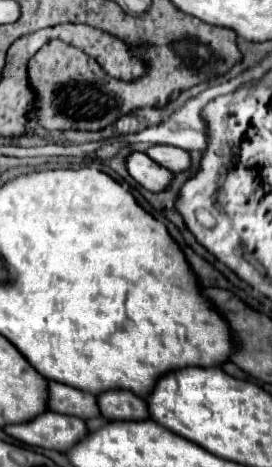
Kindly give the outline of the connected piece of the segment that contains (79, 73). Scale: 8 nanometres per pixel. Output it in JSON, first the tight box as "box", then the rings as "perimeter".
{"box":[28,41,108,97],"perimeter":[[[48,41],[28,63],[28,77],[30,85],[36,91],[36,97],[54,97],[54,93],[62,93],[62,83],[72,83],[72,81],[104,81],[108,75],[104,69],[84,51],[78,47],[72,47],[64,41]]]}

